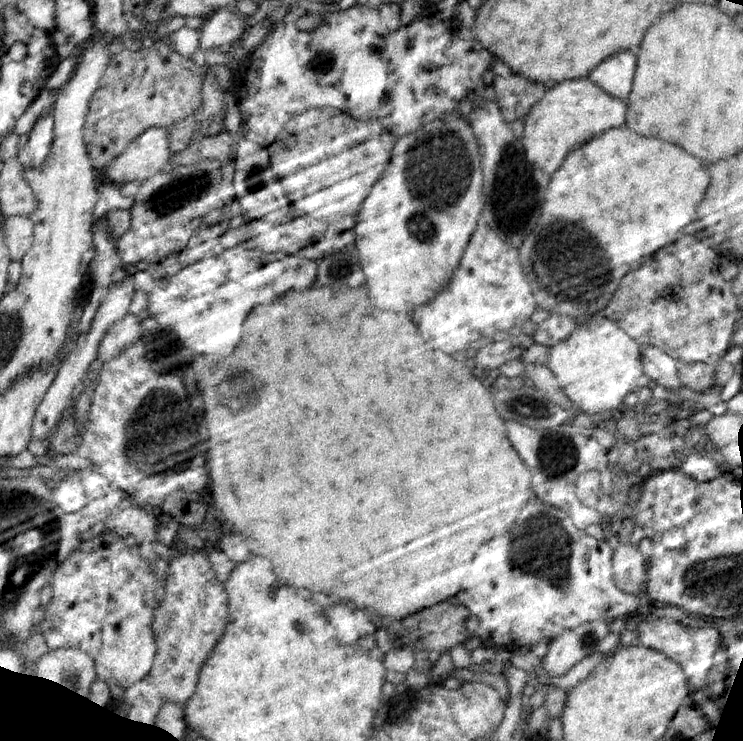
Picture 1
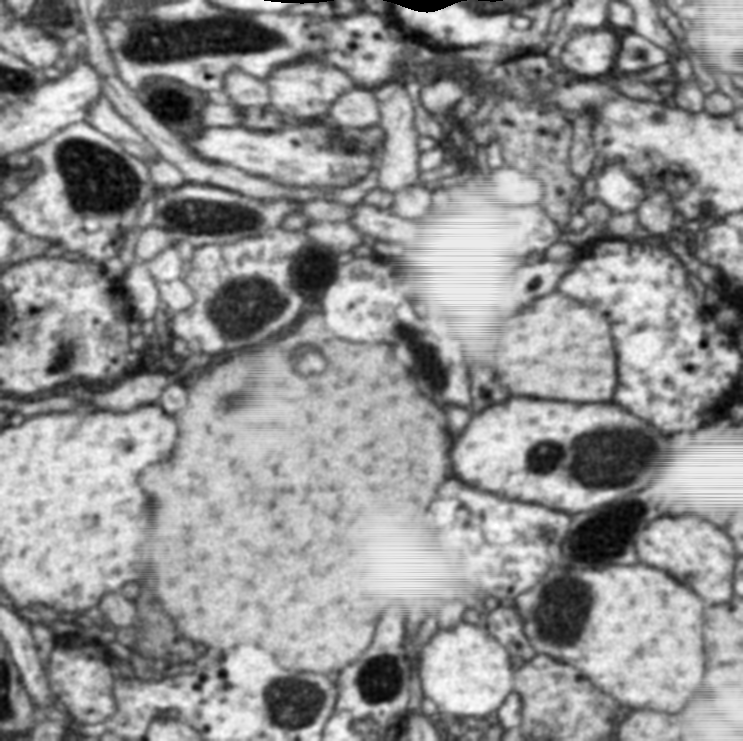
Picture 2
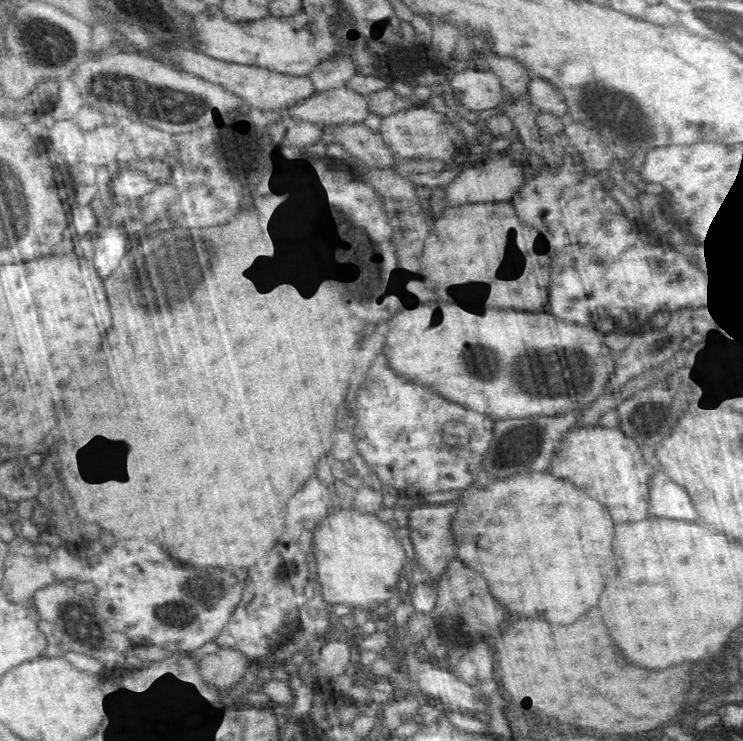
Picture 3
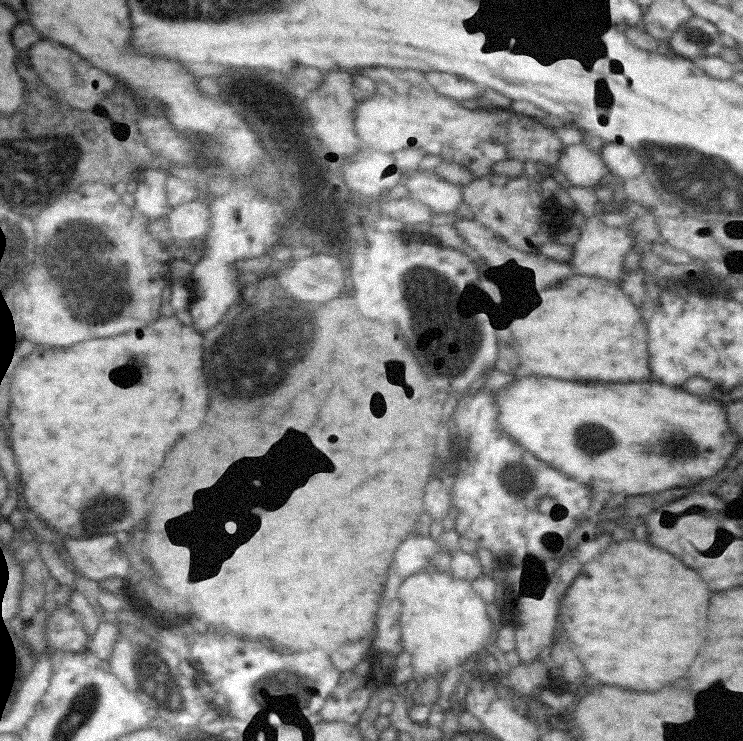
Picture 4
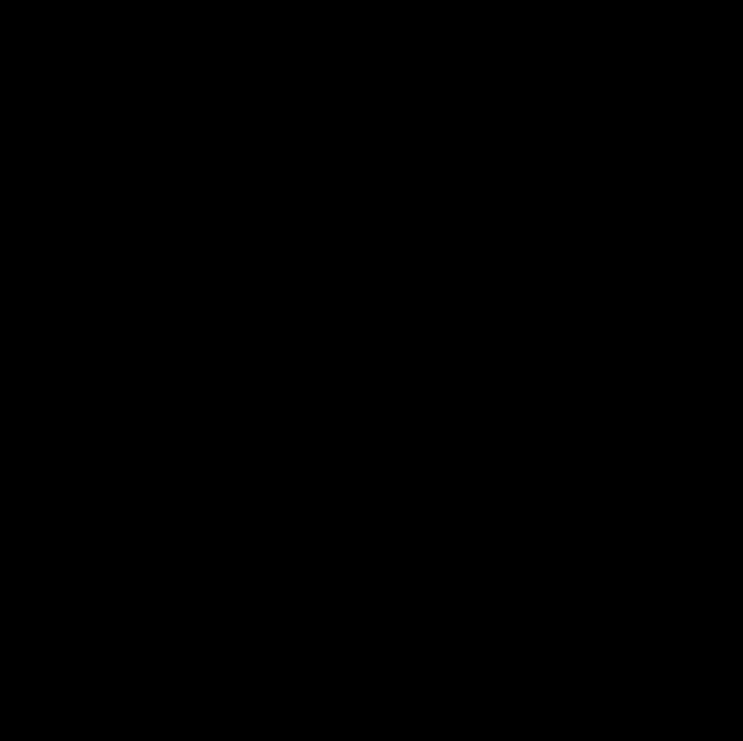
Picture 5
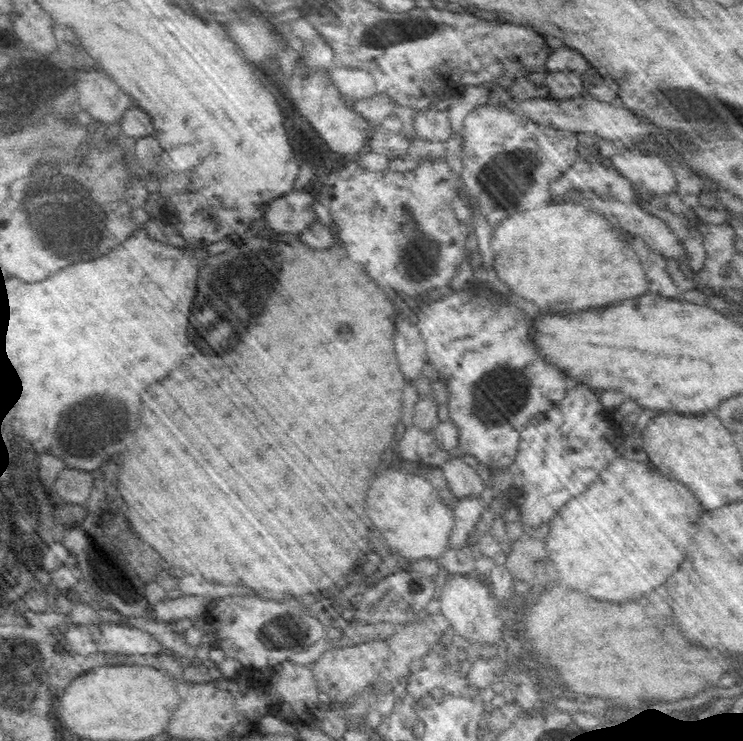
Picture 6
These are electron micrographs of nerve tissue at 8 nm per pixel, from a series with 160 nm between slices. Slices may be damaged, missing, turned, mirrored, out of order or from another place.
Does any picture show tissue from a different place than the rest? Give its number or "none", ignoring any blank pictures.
none

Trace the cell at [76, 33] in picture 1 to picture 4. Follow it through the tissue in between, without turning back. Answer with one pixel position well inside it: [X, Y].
[619, 5]

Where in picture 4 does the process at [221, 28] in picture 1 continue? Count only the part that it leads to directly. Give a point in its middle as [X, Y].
[621, 160]

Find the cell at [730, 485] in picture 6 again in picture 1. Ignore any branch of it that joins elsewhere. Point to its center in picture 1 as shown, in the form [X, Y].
[569, 115]

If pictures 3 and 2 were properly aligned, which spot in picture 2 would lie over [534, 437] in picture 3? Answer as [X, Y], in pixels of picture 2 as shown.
[621, 525]

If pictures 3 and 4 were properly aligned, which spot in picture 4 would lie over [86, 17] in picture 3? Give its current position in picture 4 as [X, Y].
[174, 93]

